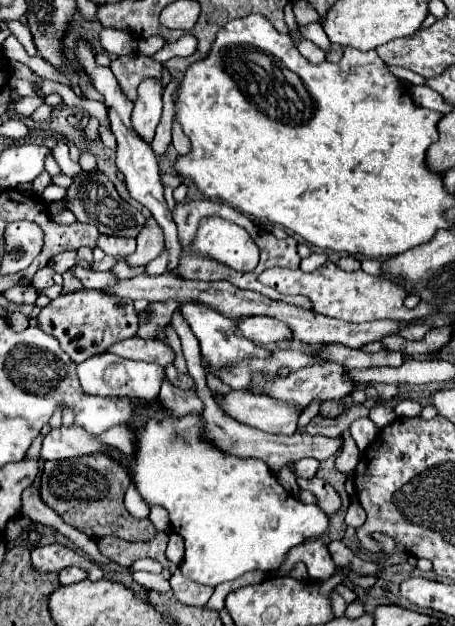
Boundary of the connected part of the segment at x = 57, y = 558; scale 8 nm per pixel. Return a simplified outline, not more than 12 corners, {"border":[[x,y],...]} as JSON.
{"border":[[57,544],[31,550],[37,572],[79,566],[89,580],[101,580],[101,566]]}

